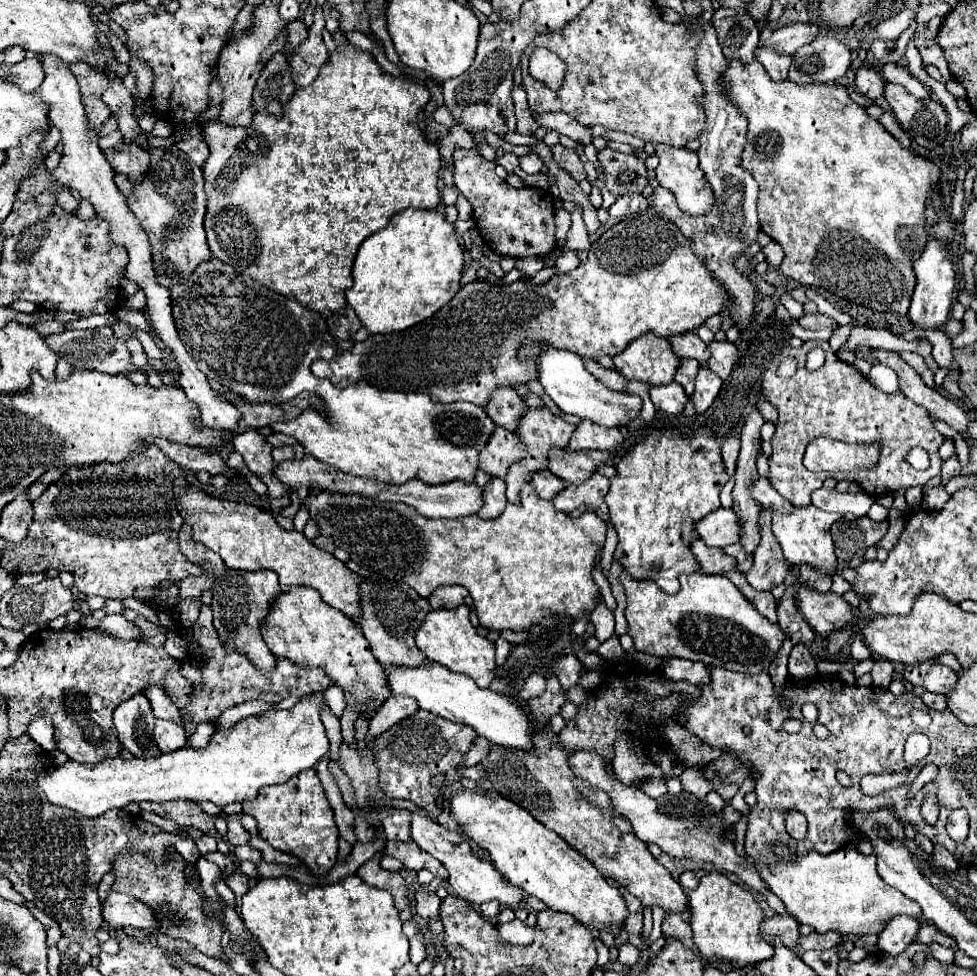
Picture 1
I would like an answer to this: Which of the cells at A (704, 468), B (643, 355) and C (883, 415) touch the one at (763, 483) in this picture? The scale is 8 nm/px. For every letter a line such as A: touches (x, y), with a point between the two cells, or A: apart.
A: apart
B: apart
C: touches (779, 492)

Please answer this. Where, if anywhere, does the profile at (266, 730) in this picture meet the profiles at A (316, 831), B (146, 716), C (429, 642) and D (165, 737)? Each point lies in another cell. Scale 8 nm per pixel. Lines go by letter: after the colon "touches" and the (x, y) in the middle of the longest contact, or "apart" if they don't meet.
A: touches (277, 783)
B: touches (148, 757)
C: apart
D: touches (175, 749)

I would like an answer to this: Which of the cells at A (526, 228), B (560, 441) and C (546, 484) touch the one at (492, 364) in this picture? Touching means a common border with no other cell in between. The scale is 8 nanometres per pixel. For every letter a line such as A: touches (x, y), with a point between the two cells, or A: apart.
A: apart
B: apart
C: apart

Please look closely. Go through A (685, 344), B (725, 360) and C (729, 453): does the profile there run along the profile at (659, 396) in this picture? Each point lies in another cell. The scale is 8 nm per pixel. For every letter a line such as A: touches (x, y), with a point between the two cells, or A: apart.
A: apart
B: apart
C: apart

